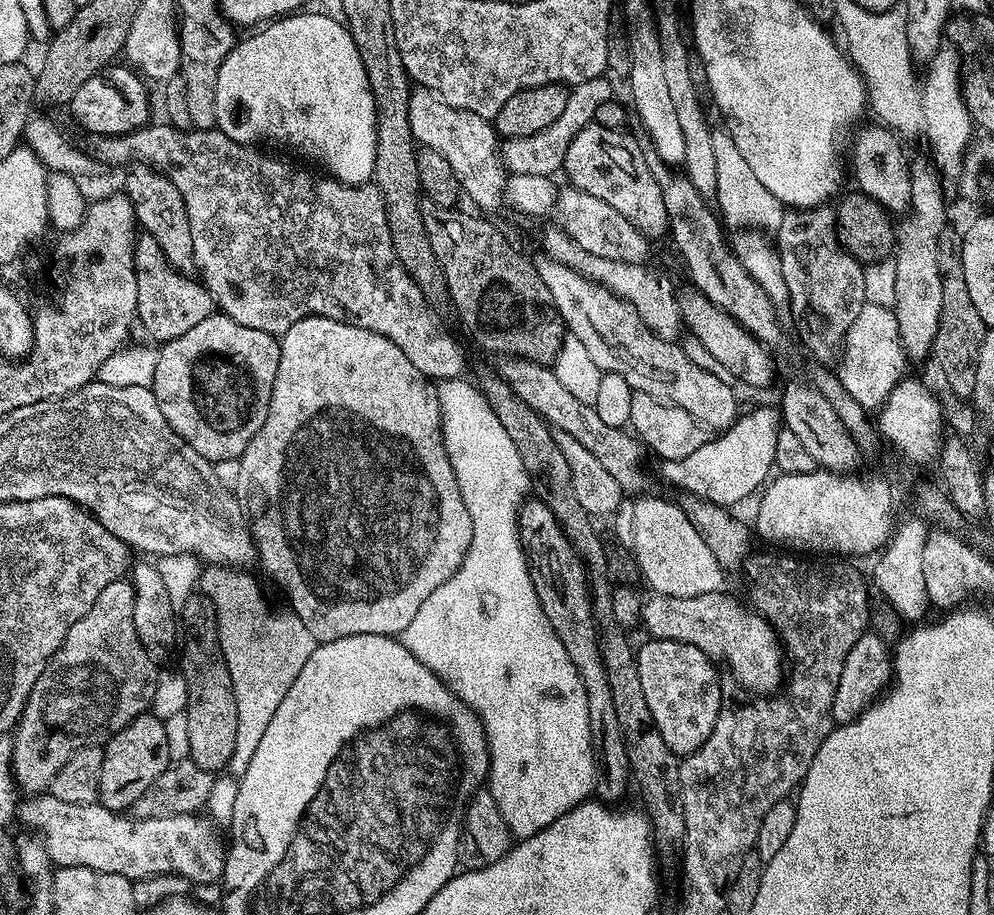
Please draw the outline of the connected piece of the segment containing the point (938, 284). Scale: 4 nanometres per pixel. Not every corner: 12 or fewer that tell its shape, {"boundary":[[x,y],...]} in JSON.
{"boundary":[[913,163],[896,228],[894,311],[904,355],[927,357],[942,314],[933,169]]}

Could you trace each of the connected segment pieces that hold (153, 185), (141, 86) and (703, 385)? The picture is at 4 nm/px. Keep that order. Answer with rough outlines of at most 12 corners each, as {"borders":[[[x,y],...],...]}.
{"borders":[[[133,163],[123,193],[168,263],[191,273],[194,238],[182,194]],[[131,67],[78,86],[72,116],[96,138],[149,123],[149,85]],[[534,260],[567,335],[705,429],[738,417],[723,375],[699,368],[609,288]]]}

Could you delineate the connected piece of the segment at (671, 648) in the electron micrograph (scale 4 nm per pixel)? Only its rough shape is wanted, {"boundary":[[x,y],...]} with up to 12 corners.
{"boundary":[[698,646],[635,649],[650,715],[678,758],[703,746],[722,701]]}

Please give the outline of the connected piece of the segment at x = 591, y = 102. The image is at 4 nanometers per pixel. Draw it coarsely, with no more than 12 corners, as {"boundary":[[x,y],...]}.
{"boundary":[[611,79],[575,85],[546,130],[498,148],[514,176],[555,177],[578,130],[613,99]]}

